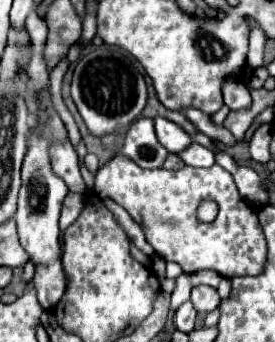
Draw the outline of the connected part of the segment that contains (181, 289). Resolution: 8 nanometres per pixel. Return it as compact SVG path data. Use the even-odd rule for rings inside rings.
M183 273L177 277L177 285L175 285L175 291L171 295L171 309L175 311L183 301L187 301L189 293L191 293L191 275Z

